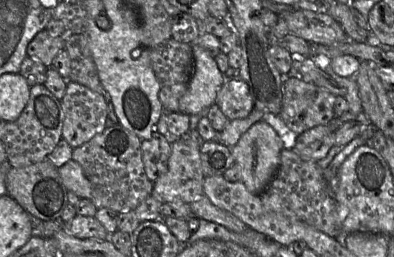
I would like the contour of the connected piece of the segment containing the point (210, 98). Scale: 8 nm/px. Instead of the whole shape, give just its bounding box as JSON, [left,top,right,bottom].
[179,44,224,115]

